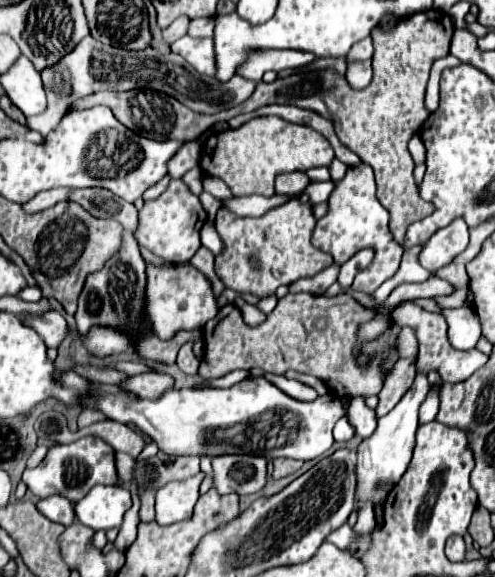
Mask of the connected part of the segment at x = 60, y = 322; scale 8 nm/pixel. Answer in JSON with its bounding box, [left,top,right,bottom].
[21,310,69,348]

